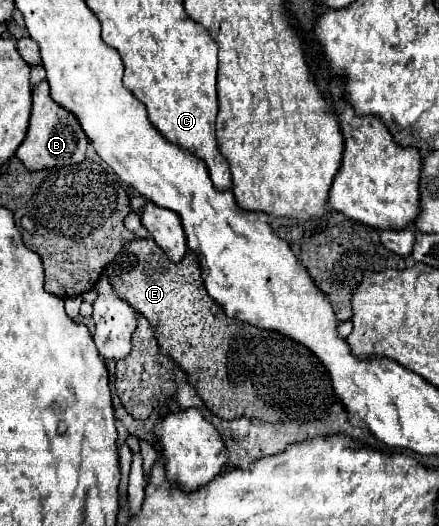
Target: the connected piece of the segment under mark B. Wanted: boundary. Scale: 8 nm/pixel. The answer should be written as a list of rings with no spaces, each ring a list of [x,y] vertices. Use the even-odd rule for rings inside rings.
[[[42,80],[32,88],[32,114],[30,114],[30,124],[24,142],[18,146],[16,156],[24,162],[28,170],[40,170],[40,168],[54,168],[54,166],[70,166],[78,164],[84,160],[88,148],[88,138],[78,122],[78,118],[56,104],[50,98],[48,92],[48,82]]]

